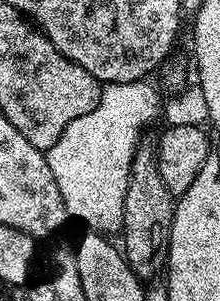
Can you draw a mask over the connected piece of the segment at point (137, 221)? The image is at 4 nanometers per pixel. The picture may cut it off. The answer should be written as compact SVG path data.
M142 144L133 156L127 195L123 203L123 227L121 233L125 237L123 252L131 271L140 277L142 282L149 283L166 272L169 263L169 240L173 226L173 210L175 194L163 183L163 175L159 175L157 155L152 144Z

